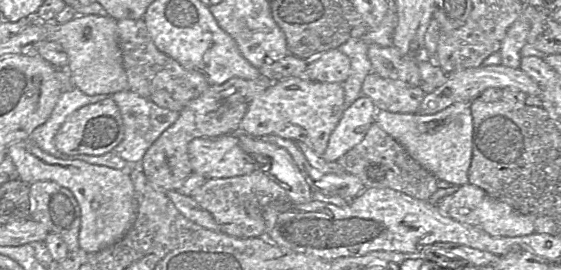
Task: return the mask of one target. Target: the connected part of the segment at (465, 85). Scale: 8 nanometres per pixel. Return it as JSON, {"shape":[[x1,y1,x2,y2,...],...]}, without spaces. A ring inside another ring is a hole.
{"shape":[[502,64,481,65,479,67,466,68,447,74,447,80,444,84,425,95,418,108,417,114,431,115,445,109,455,102,471,102,479,97,486,89,491,87,518,89,534,97,539,97,542,93,540,85,520,68,509,68]]}

